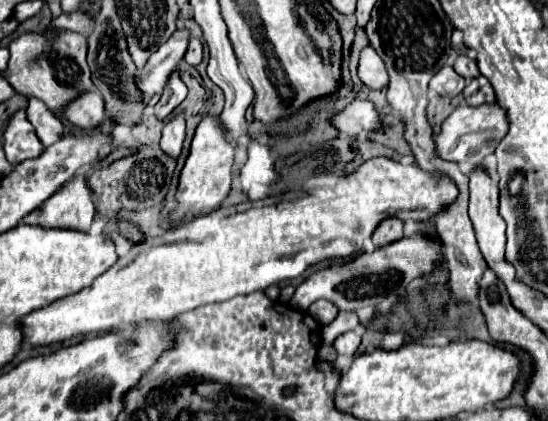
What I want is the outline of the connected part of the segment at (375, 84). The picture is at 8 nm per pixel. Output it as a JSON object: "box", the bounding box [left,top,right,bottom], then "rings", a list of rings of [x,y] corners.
{"box":[358,46,388,88],"rings":[[[366,46],[360,54],[358,74],[368,88],[386,88],[388,86],[388,72],[384,62],[380,60],[378,52],[372,46]]]}

